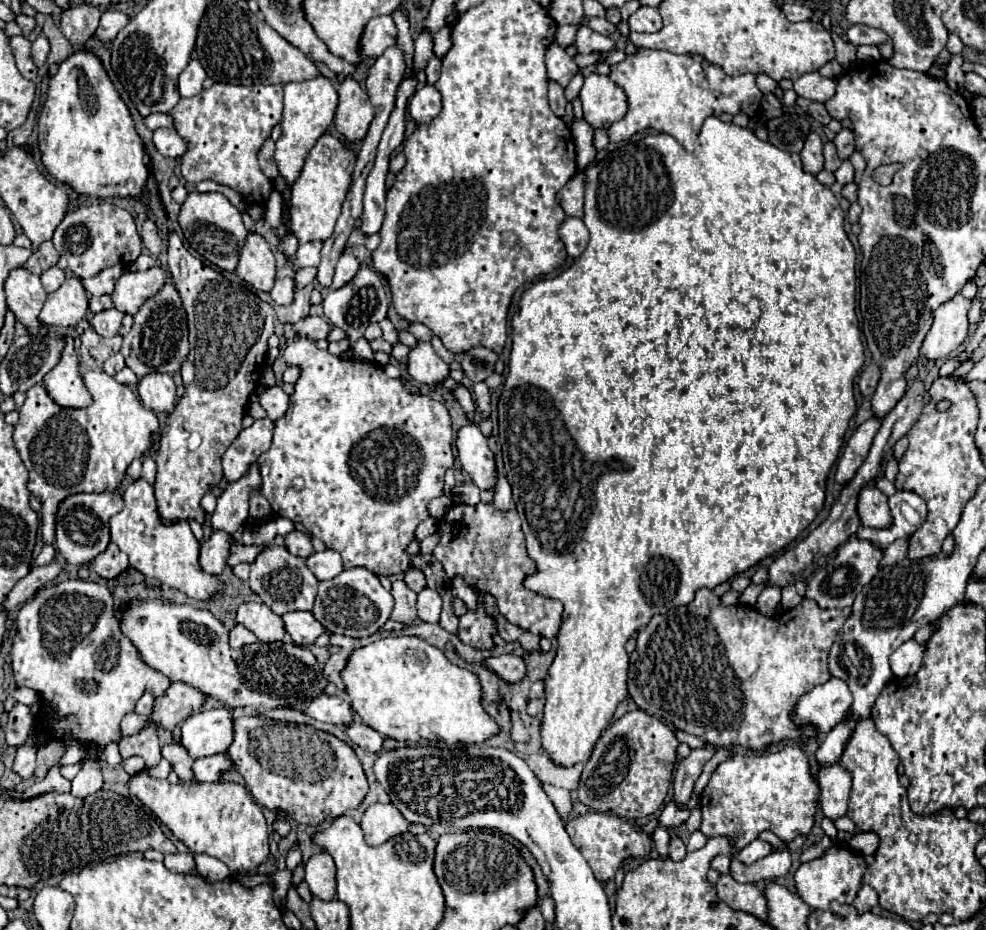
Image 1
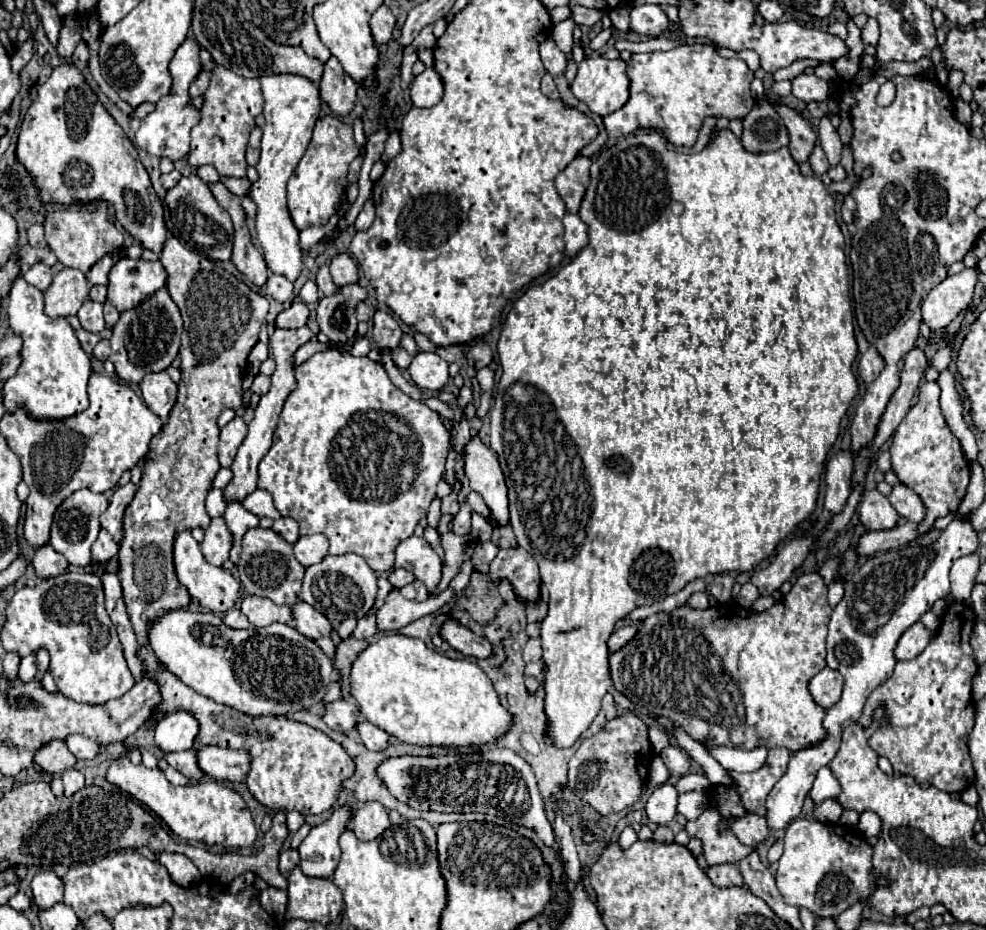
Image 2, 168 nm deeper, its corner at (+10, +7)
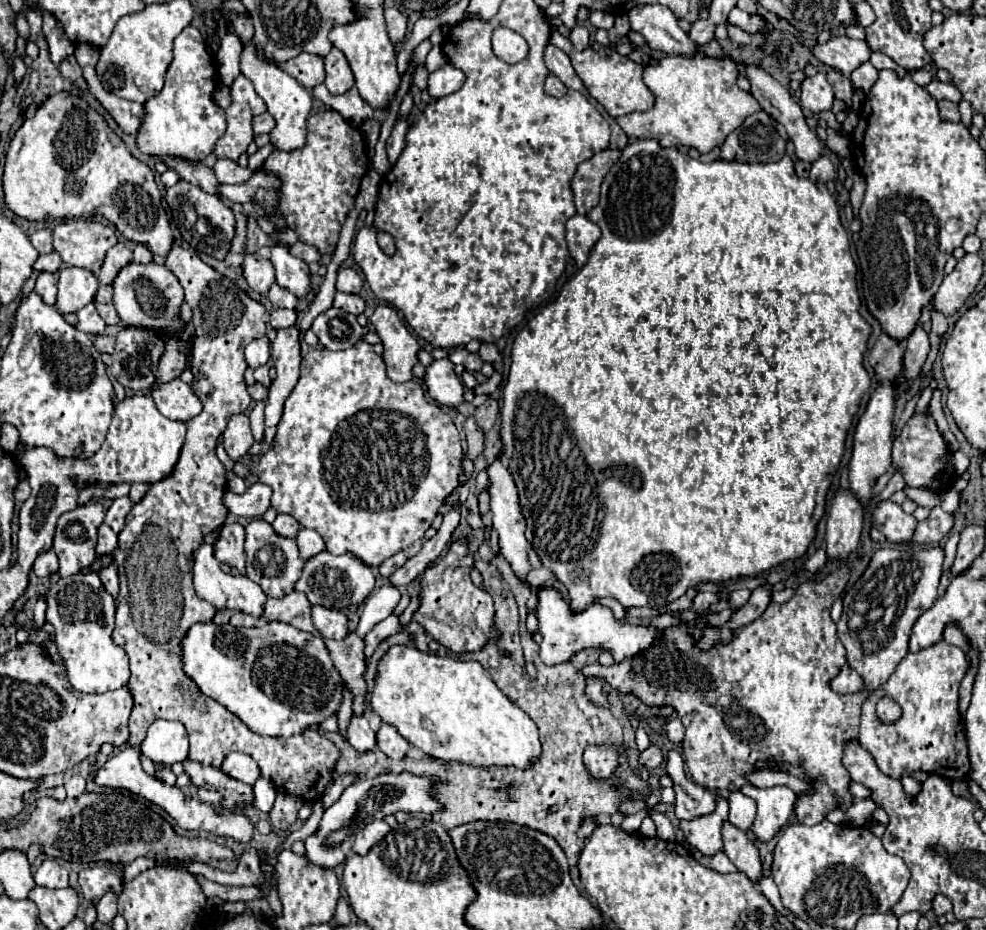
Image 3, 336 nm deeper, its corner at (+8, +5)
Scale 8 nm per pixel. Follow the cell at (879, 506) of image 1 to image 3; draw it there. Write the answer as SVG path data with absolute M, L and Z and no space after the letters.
M889 499L879 501L879 505L871 513L871 521L873 521L873 527L879 529L893 543L909 541L911 531L915 529L915 523L917 523L913 515L903 513L901 505Z

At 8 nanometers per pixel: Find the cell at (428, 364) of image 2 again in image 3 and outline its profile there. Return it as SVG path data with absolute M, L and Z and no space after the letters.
M449 359L433 361L423 377L427 393L441 405L457 407L463 403L463 383L453 371L453 363Z

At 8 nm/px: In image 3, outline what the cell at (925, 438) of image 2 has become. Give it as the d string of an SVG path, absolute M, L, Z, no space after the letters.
M925 409L923 413L913 413L911 419L901 429L899 437L895 437L893 467L895 467L895 471L899 471L903 475L905 483L909 487L929 487L935 479L939 479L943 483L943 489L949 489L957 479L957 475L949 469L949 463L947 463L949 453L951 453L951 449L943 437L943 433L939 431L929 409Z

